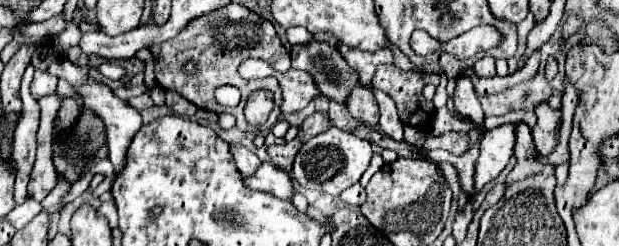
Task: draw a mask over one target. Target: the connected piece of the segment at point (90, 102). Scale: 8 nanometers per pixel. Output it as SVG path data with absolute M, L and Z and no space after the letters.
M60 56L54 64L50 64L48 72L54 74L54 76L58 76L60 80L66 80L66 82L74 88L74 92L76 92L78 96L82 96L84 108L88 108L88 110L96 112L96 116L100 116L100 120L102 120L104 126L106 126L106 134L108 134L108 148L110 148L108 158L110 158L110 162L114 164L114 168L120 168L120 164L124 164L124 152L128 150L128 144L132 142L134 132L142 128L142 118L140 118L138 110L134 110L132 106L128 108L126 102L120 100L120 98L112 92L110 86L106 86L106 84L90 78L90 76L88 76L88 66L72 64L68 58L62 58L62 56Z

